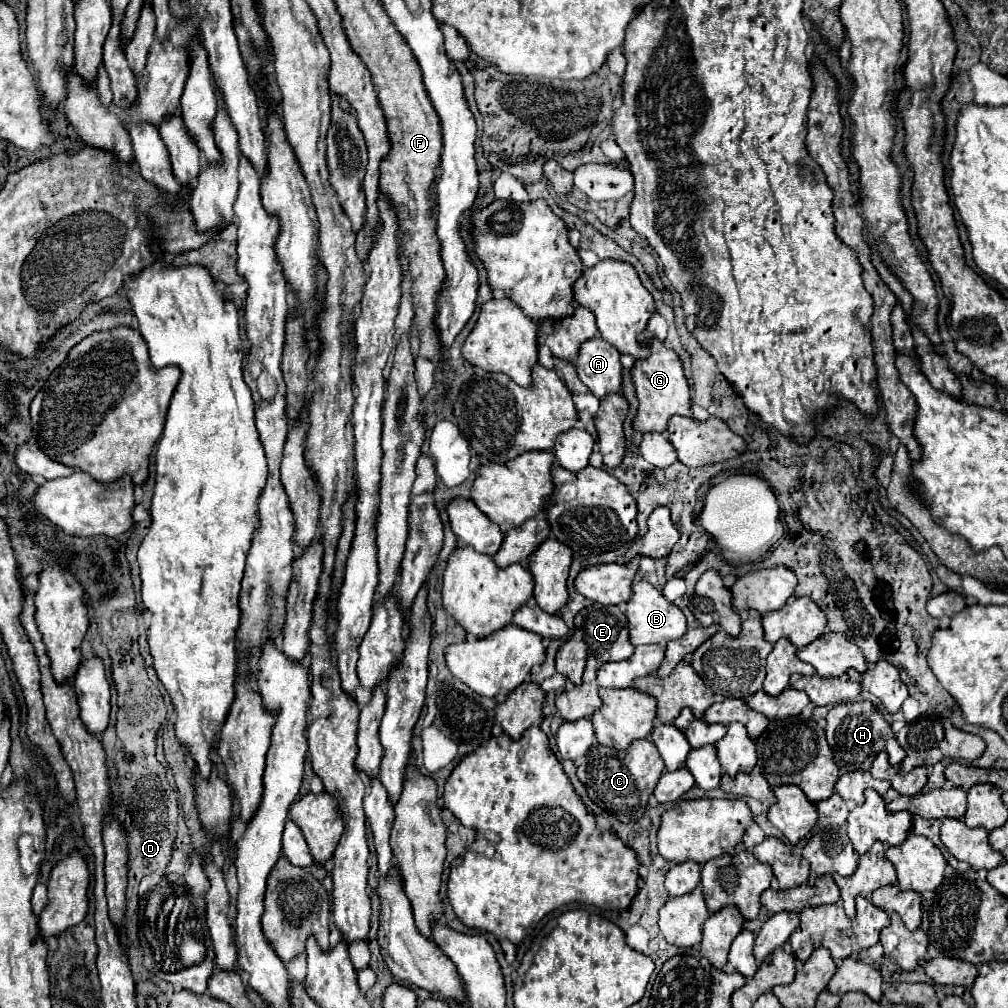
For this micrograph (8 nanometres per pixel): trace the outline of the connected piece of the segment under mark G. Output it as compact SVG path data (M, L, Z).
M657 338L649 340L649 350L651 350L651 356L637 358L633 368L631 368L635 394L639 400L633 428L643 432L643 434L645 432L665 432L669 418L675 414L689 414L691 416L689 384L683 376L683 366L681 366L679 356L673 350L669 350L663 342L659 342Z

